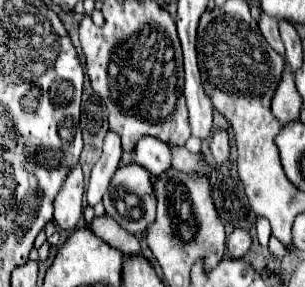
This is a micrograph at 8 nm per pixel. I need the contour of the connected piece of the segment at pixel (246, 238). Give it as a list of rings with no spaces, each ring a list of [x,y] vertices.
[[[233,230],[227,238],[227,250],[231,258],[243,258],[251,246],[251,236],[247,230]]]

